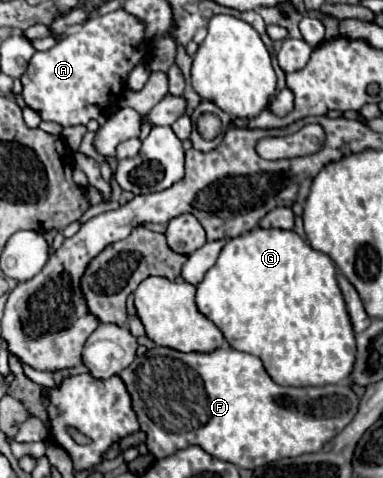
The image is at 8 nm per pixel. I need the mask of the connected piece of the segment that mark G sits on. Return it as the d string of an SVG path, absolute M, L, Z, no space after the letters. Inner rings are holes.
M257 227L241 237L229 239L217 263L197 285L195 303L197 309L217 325L233 349L257 355L277 385L331 385L345 381L353 371L355 333L337 285L335 265L325 253L311 249L295 231Z

